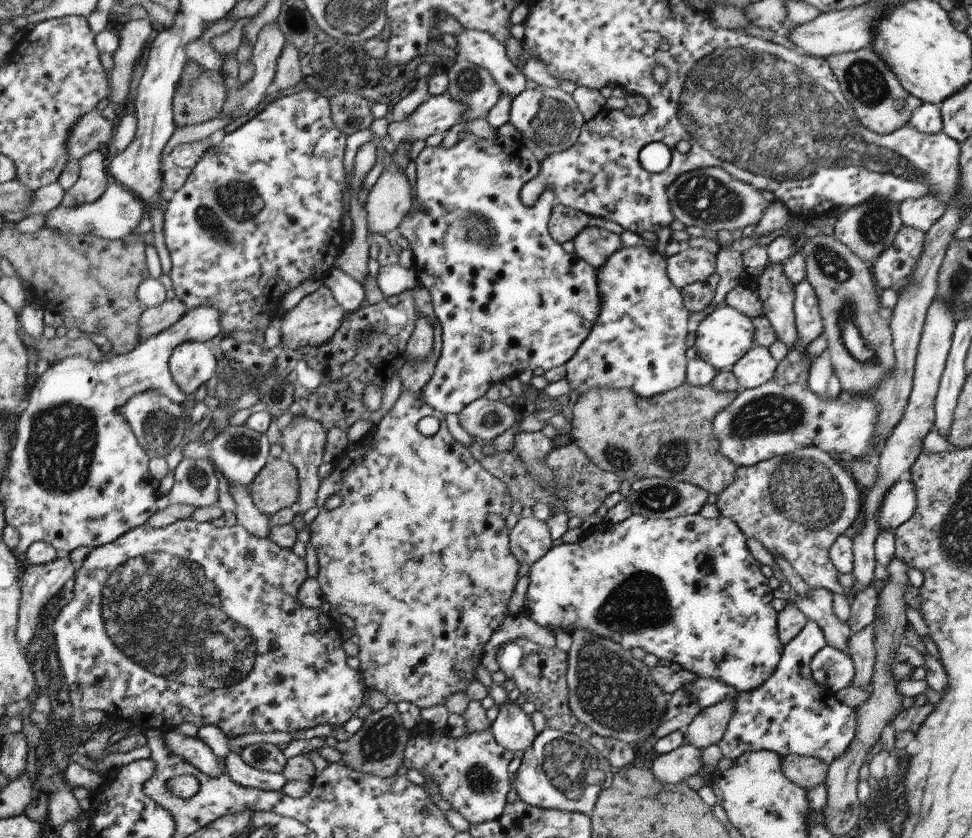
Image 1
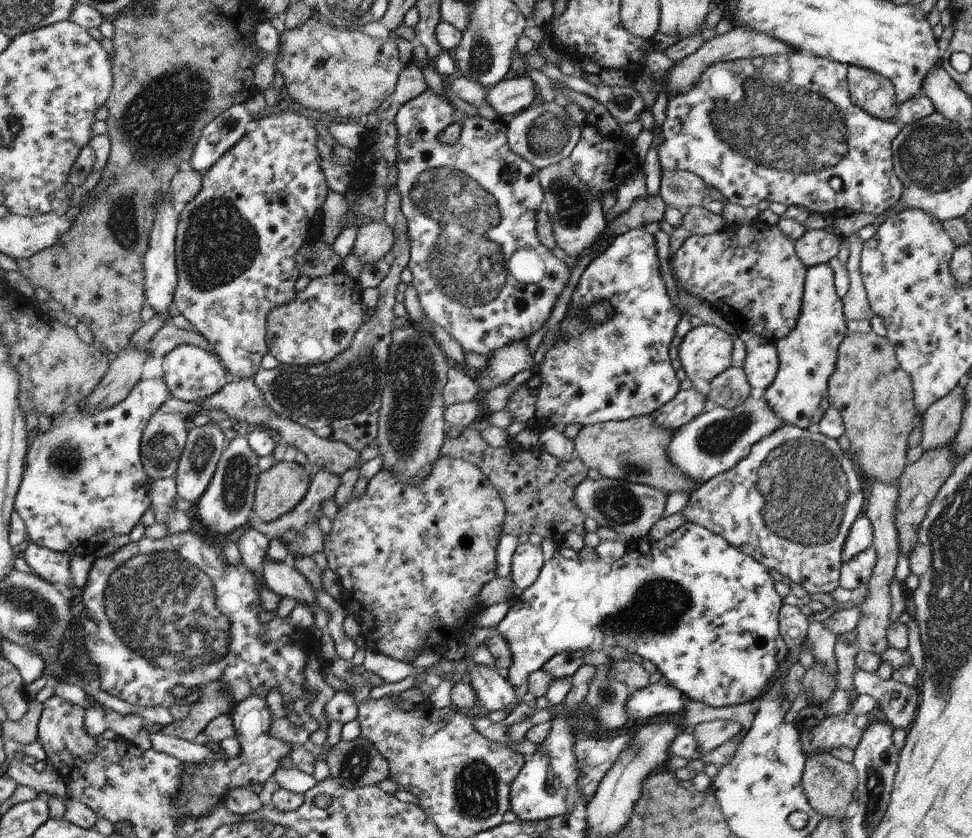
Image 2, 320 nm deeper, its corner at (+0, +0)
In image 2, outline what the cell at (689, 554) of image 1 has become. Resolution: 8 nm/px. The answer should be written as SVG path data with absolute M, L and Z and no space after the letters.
M688 522L680 525L665 538L656 540L651 536L646 536L640 541L630 543L626 554L615 563L608 564L599 558L596 562L583 560L580 557L566 559L560 553L556 553L550 560L544 562L536 582L521 592L522 596L514 602L514 606L510 607L508 616L497 624L496 632L504 636L504 640L509 644L510 652L514 656L513 663L508 668L507 679L518 697L528 696L530 677L536 675L538 670L542 670L544 663L554 655L579 650L610 652L611 648L622 646L630 655L638 654L640 658L650 660L652 664L655 664L666 682L674 685L688 699L703 702L711 707L733 707L748 701L757 702L772 684L771 681L775 678L779 665L790 654L789 648L779 633L779 610L783 602L776 590L776 582L769 571L764 564L760 564L760 561L754 560L732 546L724 537L718 536L703 526Z

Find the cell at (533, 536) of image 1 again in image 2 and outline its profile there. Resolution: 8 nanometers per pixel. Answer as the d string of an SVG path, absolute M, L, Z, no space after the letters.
M530 542L516 547L511 560L511 573L508 576L513 582L515 593L521 593L536 582L544 562L542 549Z

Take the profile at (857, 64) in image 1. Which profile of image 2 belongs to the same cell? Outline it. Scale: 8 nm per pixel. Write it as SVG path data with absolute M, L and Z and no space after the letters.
M850 65L847 81L852 102L882 120L897 116L899 102L892 82L877 72Z

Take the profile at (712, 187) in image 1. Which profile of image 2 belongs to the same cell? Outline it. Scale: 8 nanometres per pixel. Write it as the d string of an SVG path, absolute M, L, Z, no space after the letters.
M661 170L659 195L667 207L685 211L691 206L700 206L707 202L708 187L697 174L683 170Z

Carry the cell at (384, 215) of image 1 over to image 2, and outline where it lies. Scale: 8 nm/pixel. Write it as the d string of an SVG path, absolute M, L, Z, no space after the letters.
M382 222L368 223L358 229L357 239L351 250L360 257L363 265L383 259L394 244L394 233L390 226Z

